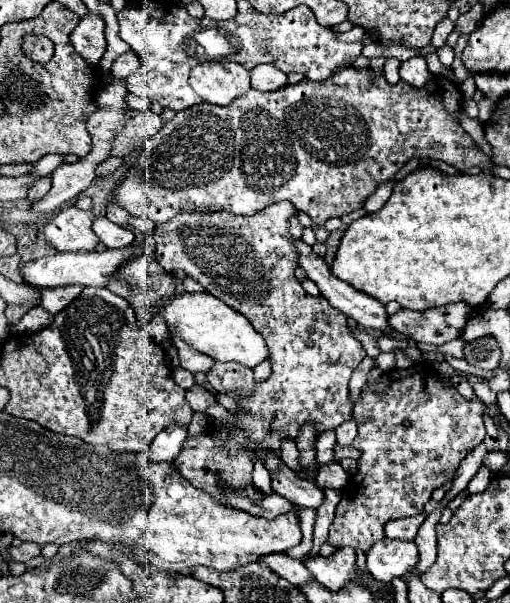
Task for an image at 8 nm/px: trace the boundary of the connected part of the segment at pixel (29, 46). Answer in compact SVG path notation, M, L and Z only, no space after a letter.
M27 36L27 38L23 38L21 50L33 62L47 64L53 54L53 42L47 36Z

